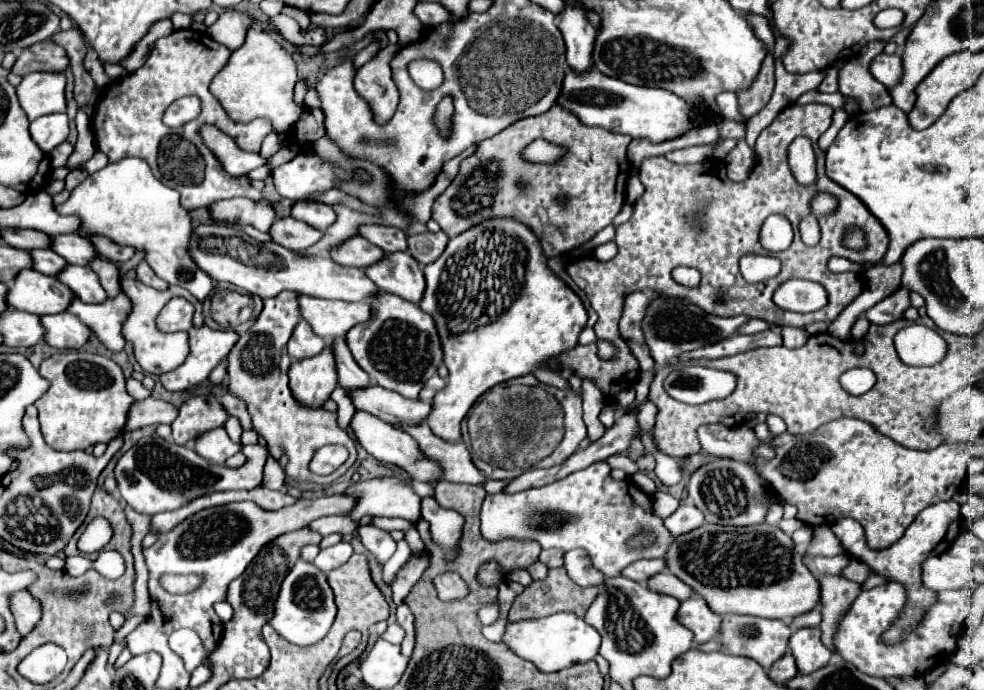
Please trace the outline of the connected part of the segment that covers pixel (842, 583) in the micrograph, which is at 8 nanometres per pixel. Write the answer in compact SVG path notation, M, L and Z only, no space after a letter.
M823 574L819 576L821 582L821 604L823 604L823 622L821 622L821 632L823 632L823 640L825 644L829 644L829 648L833 650L833 632L837 622L841 620L841 616L849 610L849 604L853 604L853 600L857 598L857 592L861 592L861 588L847 580L841 574Z

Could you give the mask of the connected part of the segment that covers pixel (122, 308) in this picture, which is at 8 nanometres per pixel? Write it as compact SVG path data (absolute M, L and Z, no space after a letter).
M119 290L115 298L105 300L105 304L87 304L75 300L69 306L69 312L77 314L111 352L121 352L125 346L121 328L131 310L133 304L123 290Z

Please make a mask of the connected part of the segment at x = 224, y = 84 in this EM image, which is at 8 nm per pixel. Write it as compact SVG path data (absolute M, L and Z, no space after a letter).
M251 28L247 32L245 44L231 54L225 70L213 78L211 92L235 122L269 118L275 132L281 132L285 128L293 128L303 110L293 102L295 82L297 70L293 58L279 46L271 32Z

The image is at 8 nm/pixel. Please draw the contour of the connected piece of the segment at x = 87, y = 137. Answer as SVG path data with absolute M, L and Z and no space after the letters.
M77 112L77 132L79 132L79 138L77 138L77 144L75 144L75 150L73 154L69 156L69 162L67 162L67 170L75 170L75 168L83 168L85 162L97 152L97 144L95 144L95 138L91 134L91 128L89 128L89 116L85 116L85 112Z

